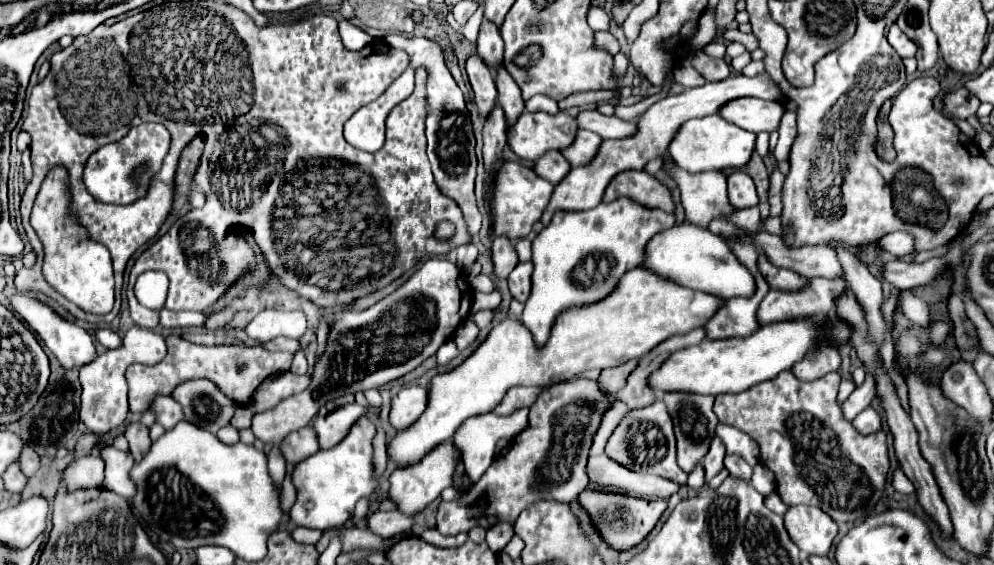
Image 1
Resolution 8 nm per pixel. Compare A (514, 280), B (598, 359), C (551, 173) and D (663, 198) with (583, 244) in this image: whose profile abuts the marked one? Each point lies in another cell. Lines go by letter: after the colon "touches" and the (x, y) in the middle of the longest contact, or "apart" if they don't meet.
A: touches (530, 281)
B: touches (570, 307)
C: apart
D: touches (638, 203)

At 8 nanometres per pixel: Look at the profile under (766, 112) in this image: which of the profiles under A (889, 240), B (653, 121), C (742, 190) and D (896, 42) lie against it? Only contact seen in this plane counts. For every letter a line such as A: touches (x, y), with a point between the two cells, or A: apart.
A: apart
B: touches (750, 96)
C: apart
D: apart

